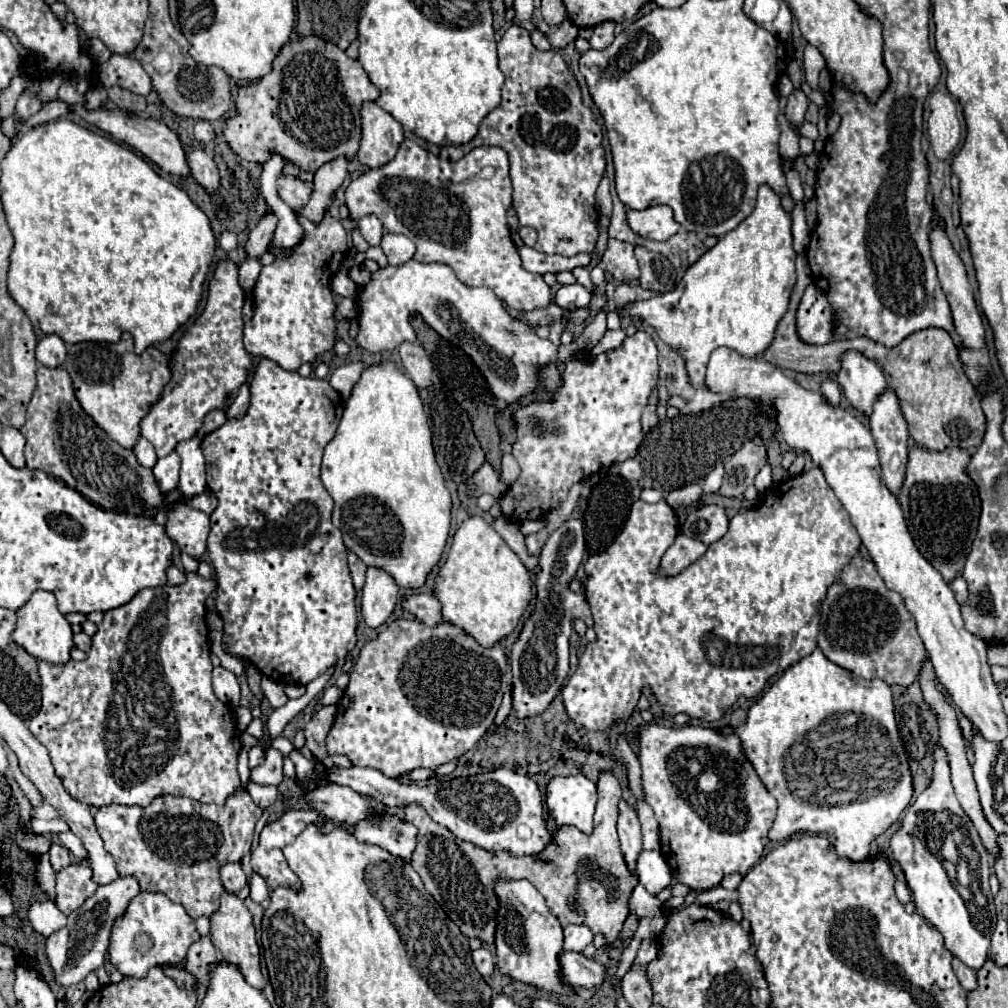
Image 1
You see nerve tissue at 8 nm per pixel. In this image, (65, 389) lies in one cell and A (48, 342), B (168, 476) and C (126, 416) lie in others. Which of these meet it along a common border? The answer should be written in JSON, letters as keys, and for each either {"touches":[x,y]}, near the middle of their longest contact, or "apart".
{"A":{"touches":[49,366]},"B":{"touches":[156,481]},"C":{"touches":[88,414]}}

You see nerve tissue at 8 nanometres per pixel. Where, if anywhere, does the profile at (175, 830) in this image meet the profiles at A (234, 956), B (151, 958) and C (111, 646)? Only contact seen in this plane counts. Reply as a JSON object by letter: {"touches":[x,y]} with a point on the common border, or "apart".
{"A":{"touches":[219,905]},"B":{"touches":[170,900]},"C":{"touches":[170,794]}}

